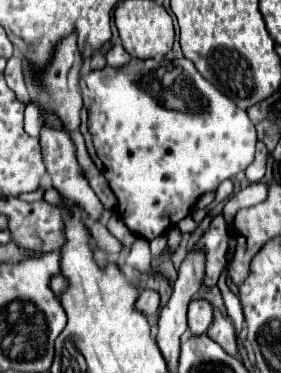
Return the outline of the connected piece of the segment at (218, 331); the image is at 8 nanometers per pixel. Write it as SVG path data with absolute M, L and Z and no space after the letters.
M214 309L214 323L212 327L208 329L208 337L214 339L228 355L232 357L238 357L238 343L236 343L236 329L234 329L234 323L232 321L226 321L222 317L220 311Z

